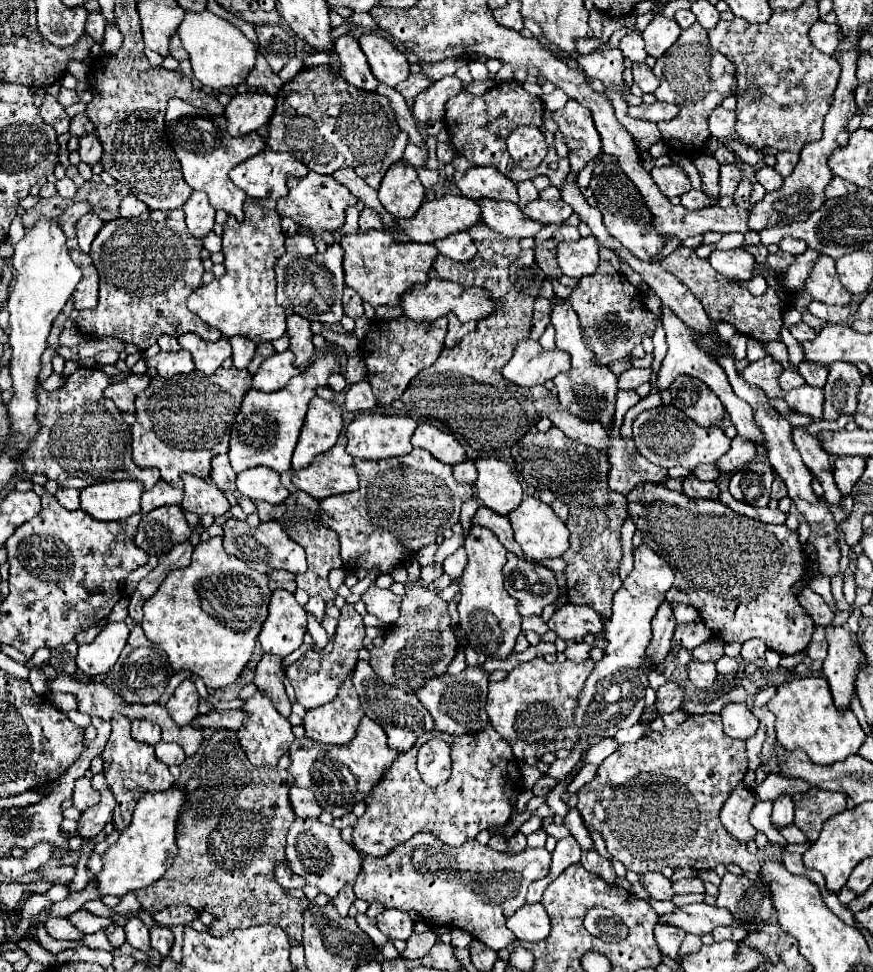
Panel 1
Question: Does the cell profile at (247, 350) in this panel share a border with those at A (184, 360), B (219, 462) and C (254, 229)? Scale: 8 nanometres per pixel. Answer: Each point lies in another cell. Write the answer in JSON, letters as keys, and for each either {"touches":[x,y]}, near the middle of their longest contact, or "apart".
{"A":"apart","B":"apart","C":{"touches":[245,336]}}

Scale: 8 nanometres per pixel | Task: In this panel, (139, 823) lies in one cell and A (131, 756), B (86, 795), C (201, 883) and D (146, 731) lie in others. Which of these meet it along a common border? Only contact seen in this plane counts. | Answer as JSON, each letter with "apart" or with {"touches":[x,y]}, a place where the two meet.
{"A":{"touches":[138,800]},"B":"apart","C":{"touches":[174,842]},"D":"apart"}

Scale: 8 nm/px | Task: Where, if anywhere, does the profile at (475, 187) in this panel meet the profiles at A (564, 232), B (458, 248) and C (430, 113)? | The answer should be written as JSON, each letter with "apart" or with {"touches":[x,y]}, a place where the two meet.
{"A":"apart","B":"apart","C":"apart"}

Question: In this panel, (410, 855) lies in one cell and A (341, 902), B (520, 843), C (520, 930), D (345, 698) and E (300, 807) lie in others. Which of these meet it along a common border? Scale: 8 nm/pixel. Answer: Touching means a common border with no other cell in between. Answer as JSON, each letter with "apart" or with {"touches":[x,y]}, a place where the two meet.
{"A":{"touches":[353,891]},"B":{"touches":[516,853]},"C":{"touches":[510,916]},"D":"apart","E":"apart"}

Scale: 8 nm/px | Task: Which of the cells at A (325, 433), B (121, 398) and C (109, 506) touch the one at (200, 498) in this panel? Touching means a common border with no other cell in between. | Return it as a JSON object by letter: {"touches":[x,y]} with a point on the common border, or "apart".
{"A":"apart","B":"apart","C":"apart"}

